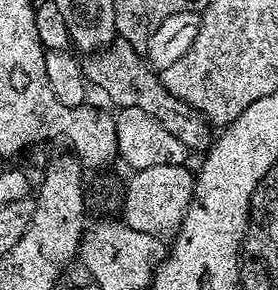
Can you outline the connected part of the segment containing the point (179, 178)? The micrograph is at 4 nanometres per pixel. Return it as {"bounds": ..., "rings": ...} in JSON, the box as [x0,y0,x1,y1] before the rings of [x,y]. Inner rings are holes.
{"bounds":[123,165,195,241],"rings":[[[151,165],[151,169],[143,169],[142,171],[136,172],[132,177],[133,180],[128,180],[125,189],[125,210],[123,212],[123,222],[127,224],[131,229],[139,229],[139,233],[147,233],[151,237],[160,239],[162,241],[168,240],[170,237],[176,236],[177,231],[183,225],[183,221],[187,217],[189,212],[189,206],[193,204],[193,188],[195,186],[195,175],[191,170],[188,171],[188,166],[185,165]]]}

